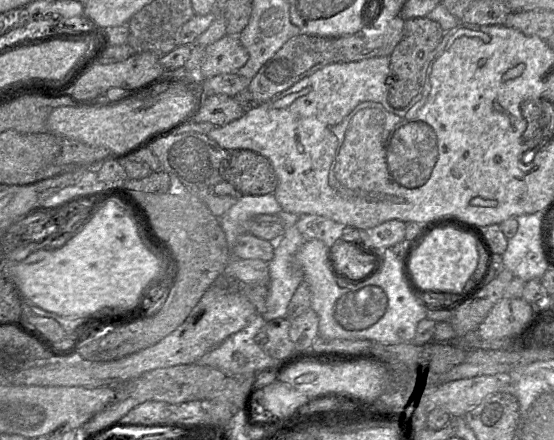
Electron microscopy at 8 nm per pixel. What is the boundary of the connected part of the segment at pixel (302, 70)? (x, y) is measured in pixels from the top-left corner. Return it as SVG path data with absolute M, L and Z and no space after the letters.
M399 16L387 25L380 23L372 31L368 31L365 25L355 34L342 37L320 37L308 34L294 36L259 69L250 80L248 89L259 103L263 103L328 64L389 56L402 39L404 22L405 20Z

